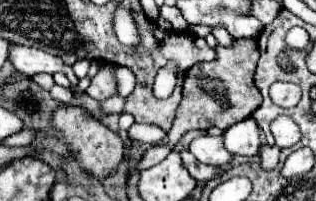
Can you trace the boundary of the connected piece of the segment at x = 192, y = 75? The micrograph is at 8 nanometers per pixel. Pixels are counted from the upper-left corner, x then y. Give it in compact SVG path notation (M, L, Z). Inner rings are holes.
M237 39L233 47L217 47L217 59L211 61L211 63L199 63L199 65L193 65L189 71L187 71L187 77L185 77L185 85L183 85L183 99L181 99L181 105L177 109L177 117L173 121L173 127L171 131L167 133L167 145L155 145L151 149L147 149L137 165L137 169L147 169L155 163L159 163L175 145L177 141L191 129L209 129L209 127L219 127L219 129L229 129L231 125L247 119L259 105L261 105L261 93L259 89L255 87L253 83L253 75L255 75L255 65L257 65L257 59L259 59L259 47L255 41L249 41L249 39Z

